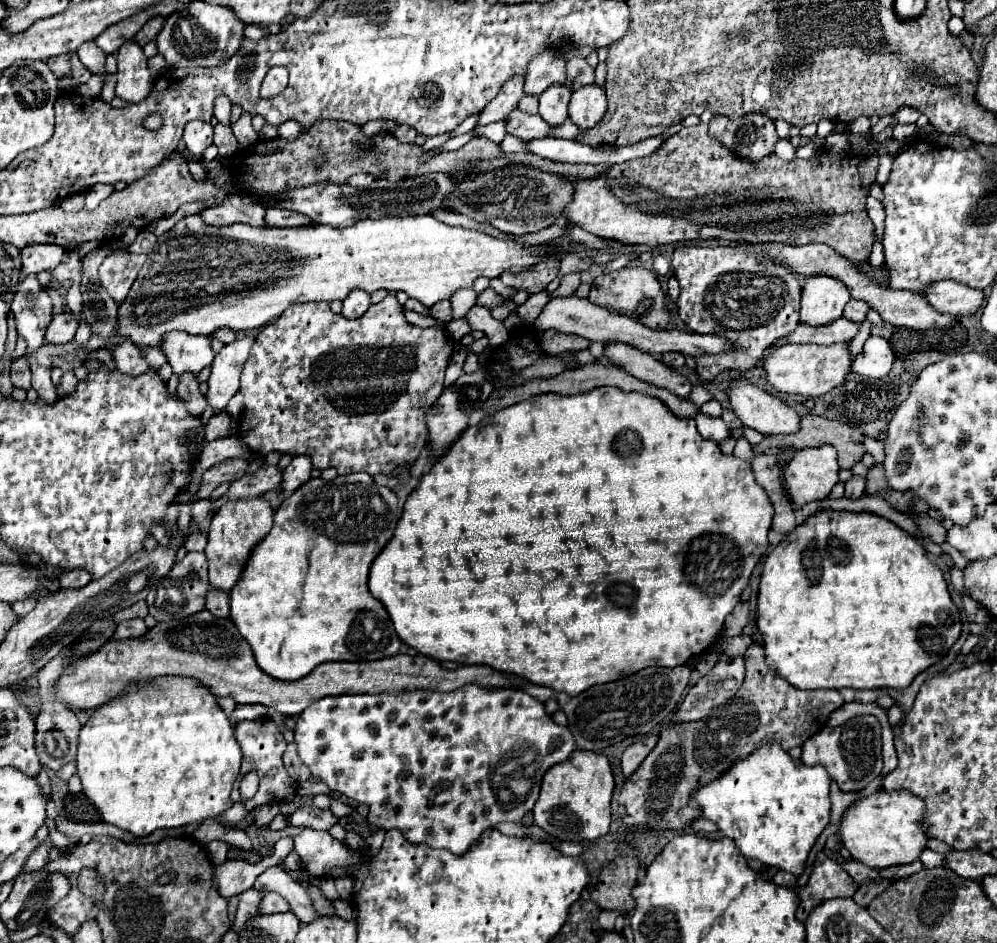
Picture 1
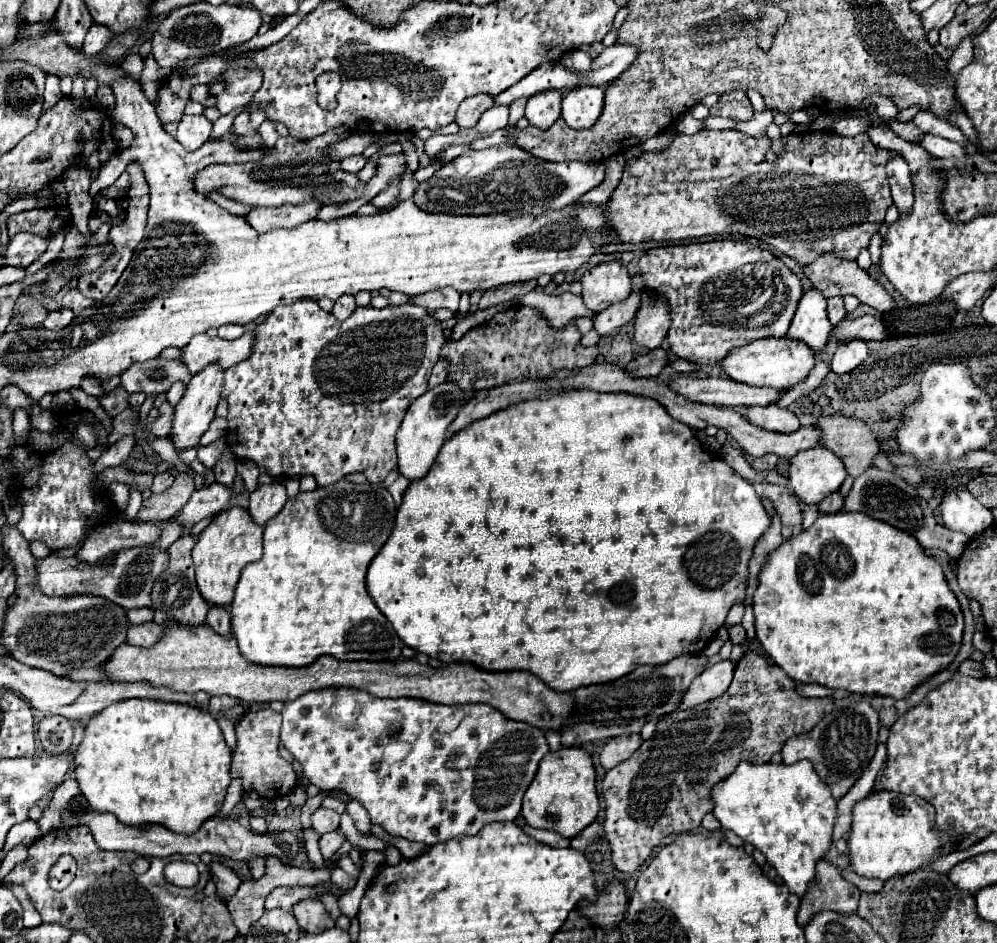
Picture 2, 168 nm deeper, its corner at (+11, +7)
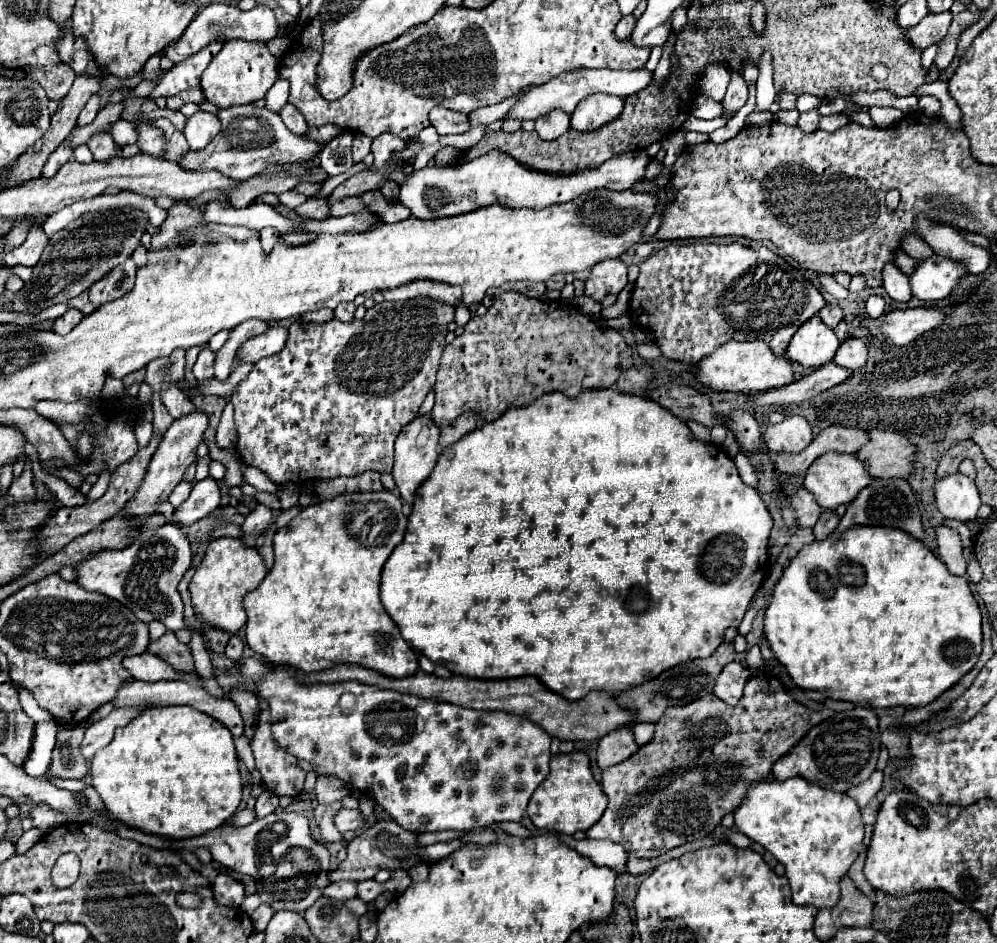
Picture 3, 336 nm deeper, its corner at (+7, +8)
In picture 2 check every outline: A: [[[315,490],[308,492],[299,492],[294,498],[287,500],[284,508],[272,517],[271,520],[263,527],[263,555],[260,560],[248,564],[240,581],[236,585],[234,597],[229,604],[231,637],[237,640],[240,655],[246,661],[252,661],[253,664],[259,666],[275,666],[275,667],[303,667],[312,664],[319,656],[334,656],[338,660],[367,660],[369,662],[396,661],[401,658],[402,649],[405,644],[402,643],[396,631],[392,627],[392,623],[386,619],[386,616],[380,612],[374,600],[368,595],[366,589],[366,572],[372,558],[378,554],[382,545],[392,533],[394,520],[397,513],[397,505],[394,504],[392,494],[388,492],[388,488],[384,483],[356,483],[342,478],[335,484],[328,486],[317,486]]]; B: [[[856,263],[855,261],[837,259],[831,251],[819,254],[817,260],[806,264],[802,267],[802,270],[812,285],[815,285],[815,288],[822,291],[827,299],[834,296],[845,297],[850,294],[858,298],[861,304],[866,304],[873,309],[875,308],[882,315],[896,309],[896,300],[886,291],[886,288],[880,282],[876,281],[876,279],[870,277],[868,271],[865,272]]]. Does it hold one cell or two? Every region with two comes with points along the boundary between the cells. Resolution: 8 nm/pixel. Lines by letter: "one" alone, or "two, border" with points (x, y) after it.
A: one
B: one

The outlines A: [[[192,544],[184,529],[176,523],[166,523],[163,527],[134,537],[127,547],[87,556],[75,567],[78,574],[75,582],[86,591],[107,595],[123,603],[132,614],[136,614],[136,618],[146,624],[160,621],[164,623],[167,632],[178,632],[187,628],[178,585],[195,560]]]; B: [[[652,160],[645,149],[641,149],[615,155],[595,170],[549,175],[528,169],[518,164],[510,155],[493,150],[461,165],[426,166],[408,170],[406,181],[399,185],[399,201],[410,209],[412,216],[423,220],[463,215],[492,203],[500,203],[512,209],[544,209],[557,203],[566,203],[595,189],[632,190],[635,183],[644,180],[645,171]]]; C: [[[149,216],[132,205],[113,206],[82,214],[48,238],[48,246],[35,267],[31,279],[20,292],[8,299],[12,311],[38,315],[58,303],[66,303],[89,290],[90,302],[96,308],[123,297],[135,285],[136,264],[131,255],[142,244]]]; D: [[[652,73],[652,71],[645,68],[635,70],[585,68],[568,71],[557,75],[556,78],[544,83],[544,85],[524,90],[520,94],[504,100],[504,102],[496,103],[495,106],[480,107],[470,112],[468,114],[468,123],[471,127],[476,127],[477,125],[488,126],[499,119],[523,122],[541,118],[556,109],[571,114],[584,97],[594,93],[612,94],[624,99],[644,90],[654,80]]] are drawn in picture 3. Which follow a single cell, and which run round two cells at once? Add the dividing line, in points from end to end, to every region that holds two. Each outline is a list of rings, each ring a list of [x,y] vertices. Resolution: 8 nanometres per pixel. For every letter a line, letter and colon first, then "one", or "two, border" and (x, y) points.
A: one
B: one
C: two, border (130, 257), (123, 260), (97, 280), (89, 290)
D: two, border (527, 91), (513, 104), (503, 118)

